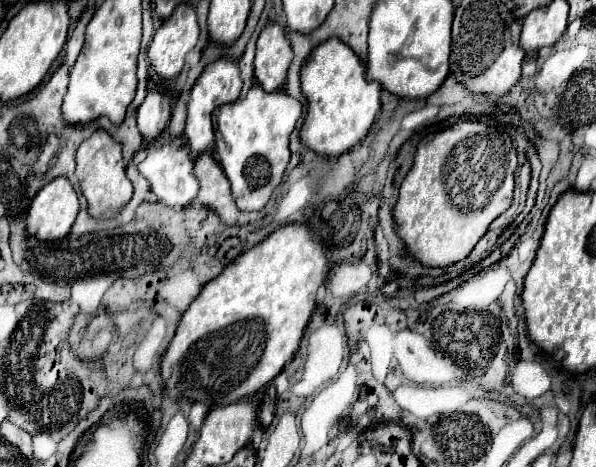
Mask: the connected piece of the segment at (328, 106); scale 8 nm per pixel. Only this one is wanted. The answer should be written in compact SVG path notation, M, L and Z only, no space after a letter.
M339 38L325 40L307 56L301 66L301 90L307 98L307 116L299 140L321 156L341 156L361 144L381 108L381 84L365 78L365 64Z

